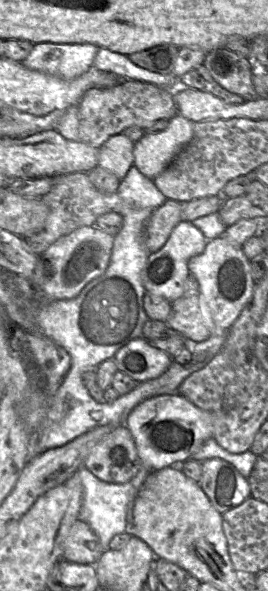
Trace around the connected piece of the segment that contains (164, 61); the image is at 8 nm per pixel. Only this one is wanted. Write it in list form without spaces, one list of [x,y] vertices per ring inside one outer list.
[[[160,44],[128,55],[137,66],[160,74],[171,74],[180,47],[173,44]]]

